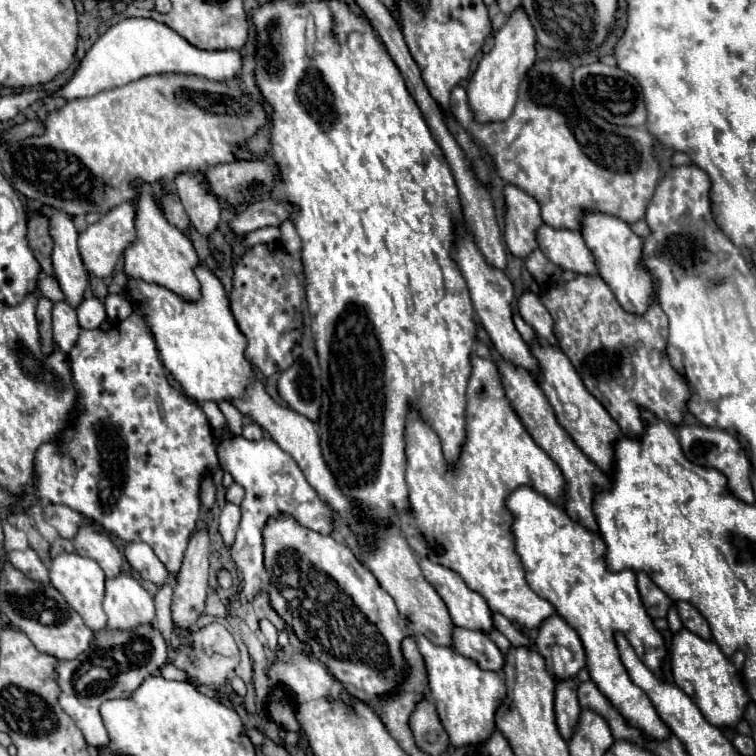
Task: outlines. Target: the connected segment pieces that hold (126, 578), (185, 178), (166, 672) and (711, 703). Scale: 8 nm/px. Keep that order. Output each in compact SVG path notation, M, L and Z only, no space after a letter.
M126 573L106 581L104 611L108 629L138 629L140 625L152 625L156 621L152 595Z
M178 175L176 193L198 233L210 237L220 223L220 205L214 195L208 193L204 175Z
M167 663L161 668L161 675L165 679L176 680L185 682L187 680L187 674L179 669L177 669L171 663Z
M682 629L672 639L670 665L672 665L672 675L676 685L680 685L680 689L684 689L684 693L688 693L688 697L692 697L696 705L700 705L704 717L708 717L712 725L720 725L720 729L736 729L750 701L744 685L740 683L742 679L736 675L742 663L744 663L744 653L738 651L732 659L728 659L724 657L724 653L714 641L700 639L688 629Z

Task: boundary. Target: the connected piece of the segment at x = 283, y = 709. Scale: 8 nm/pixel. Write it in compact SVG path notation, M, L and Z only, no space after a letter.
M268 697L268 715L282 729L300 733L300 723L296 721L294 707L288 701L282 701L282 699L276 699L276 697Z

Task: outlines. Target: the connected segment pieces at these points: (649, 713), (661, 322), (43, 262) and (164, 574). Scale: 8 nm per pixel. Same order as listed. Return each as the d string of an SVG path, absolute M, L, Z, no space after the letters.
M532 487L516 489L508 497L506 505L514 515L512 533L516 551L526 569L528 585L536 595L548 599L560 617L580 635L586 649L588 671L596 687L618 709L624 721L638 729L646 741L666 741L670 737L668 725L660 721L656 709L650 705L650 699L642 693L642 689L630 681L614 639L616 633L624 633L642 663L652 669L656 677L664 677L662 663L668 649L664 637L658 633L640 601L636 573L612 573L608 565L604 565L604 541L600 541L600 535L594 535L592 531L574 523L560 505L548 501Z
M584 275L562 287L552 287L552 293L542 297L542 303L554 319L560 349L580 373L586 389L620 425L622 435L640 437L644 433L640 409L648 409L664 423L678 425L684 421L690 389L668 361L668 317L664 317L660 305L652 303L642 317L626 313L600 277Z
M32 207L32 217L28 219L28 241L34 249L34 255L42 267L42 271L50 277L54 277L50 253L52 253L52 239L48 235L48 219L38 213L36 207Z
M130 543L126 545L126 559L132 565L134 571L142 575L142 579L152 581L154 585L164 585L170 579L170 571L164 567L164 563L152 553L150 545L144 543Z

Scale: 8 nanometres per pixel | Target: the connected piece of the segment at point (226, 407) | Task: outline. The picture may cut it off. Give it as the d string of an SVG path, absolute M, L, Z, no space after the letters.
M220 401L218 407L222 409L222 413L224 413L224 417L226 417L232 433L234 435L240 435L242 433L242 419L244 419L244 415L230 401Z

